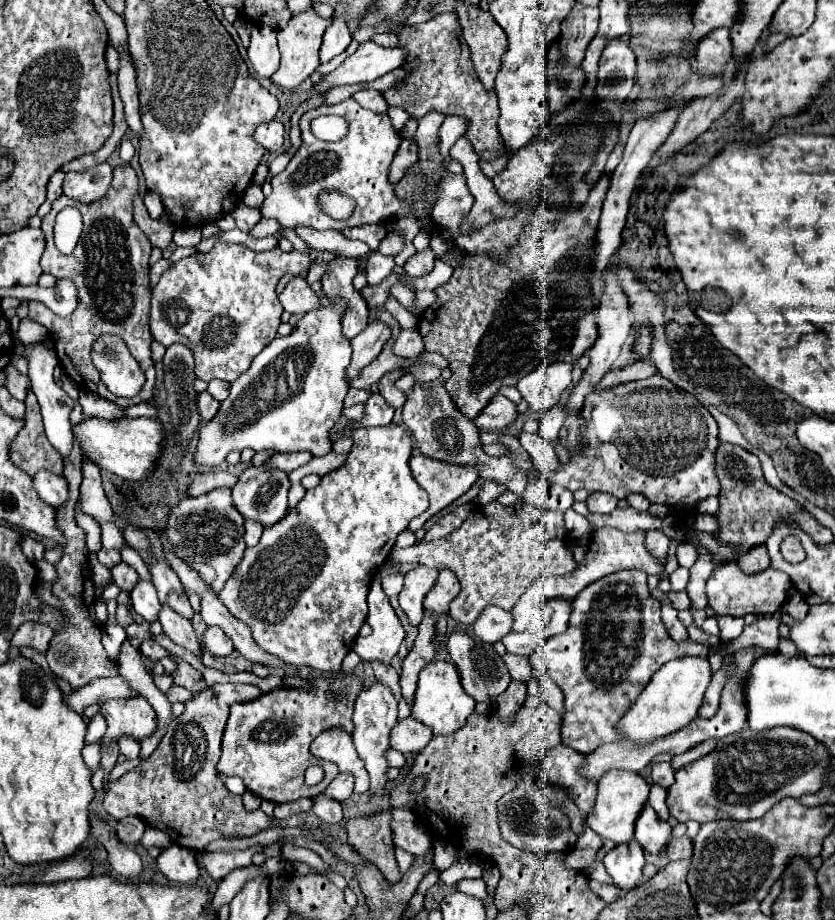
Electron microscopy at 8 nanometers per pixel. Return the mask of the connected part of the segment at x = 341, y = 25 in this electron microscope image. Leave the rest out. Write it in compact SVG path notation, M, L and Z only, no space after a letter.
M334 17L334 23L324 33L324 41L320 47L320 63L328 63L330 59L334 59L342 51L346 51L350 41L352 41L352 35L346 27L346 19Z

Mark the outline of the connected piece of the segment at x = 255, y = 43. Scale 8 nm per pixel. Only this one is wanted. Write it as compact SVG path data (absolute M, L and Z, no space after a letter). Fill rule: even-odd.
M254 27L250 35L248 59L260 77L272 77L280 63L276 31L272 27Z

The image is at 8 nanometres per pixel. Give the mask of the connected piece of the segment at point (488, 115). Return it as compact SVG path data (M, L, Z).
M440 13L434 19L420 23L416 27L396 25L392 31L400 35L400 47L408 49L410 73L404 81L384 91L388 105L404 107L412 119L420 119L430 111L440 111L444 115L464 115L470 121L466 137L470 139L476 153L492 147L500 147L498 137L498 101L492 91L484 91L484 85L476 79L472 71L472 59L468 45L462 37L456 13Z

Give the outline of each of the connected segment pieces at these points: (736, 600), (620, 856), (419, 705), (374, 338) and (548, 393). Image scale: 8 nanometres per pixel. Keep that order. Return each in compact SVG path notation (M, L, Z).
M724 563L722 567L714 569L706 583L706 597L708 607L714 609L716 615L732 615L732 617L744 617L748 613L776 613L790 591L790 579L782 571L762 571L758 575L744 575L736 563Z
M636 841L628 845L618 845L604 857L604 865L608 875L612 877L612 885L626 893L642 883L644 863L644 849Z
M432 661L428 663L422 671L420 671L420 679L418 679L418 691L414 697L414 705L412 705L412 717L426 723L428 727L432 727L432 731L436 735L448 735L456 729L460 729L468 715L474 713L474 699L470 695L464 693L462 685L460 685L460 673L454 667L454 663L450 661Z
M370 321L368 327L350 341L354 353L352 353L352 363L346 371L348 379L354 379L368 363L372 363L380 355L384 343L390 337L392 337L390 325L386 325L382 321Z
M564 361L540 365L516 383L516 389L530 405L530 413L544 413L560 401L572 383L572 369L574 365Z

